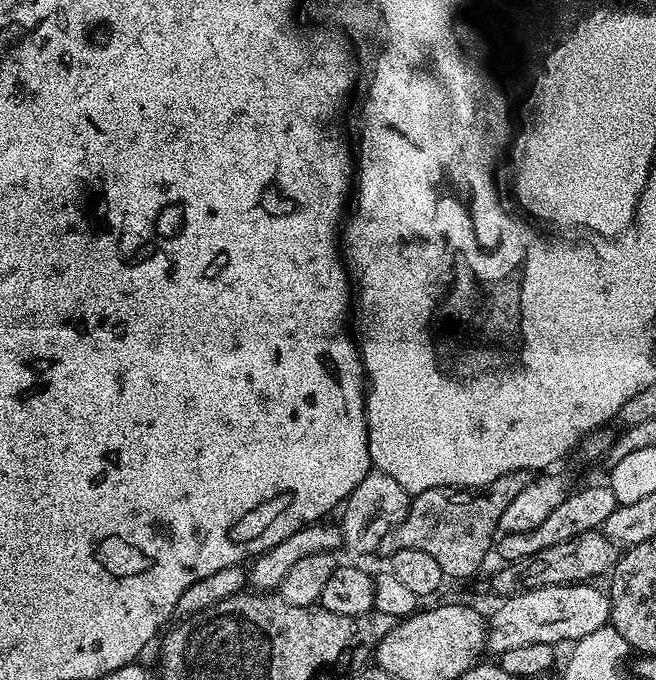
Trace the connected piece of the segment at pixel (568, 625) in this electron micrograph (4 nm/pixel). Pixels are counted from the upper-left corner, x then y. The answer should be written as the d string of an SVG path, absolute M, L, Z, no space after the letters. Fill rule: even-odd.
M592 582L582 584L559 584L558 586L546 586L545 588L529 588L509 595L486 620L488 636L486 648L489 653L499 654L506 650L515 650L518 646L530 646L530 642L542 642L560 646L563 640L575 642L586 638L586 634L594 634L594 630L605 627L609 623L612 614L612 601L609 593L604 592Z

